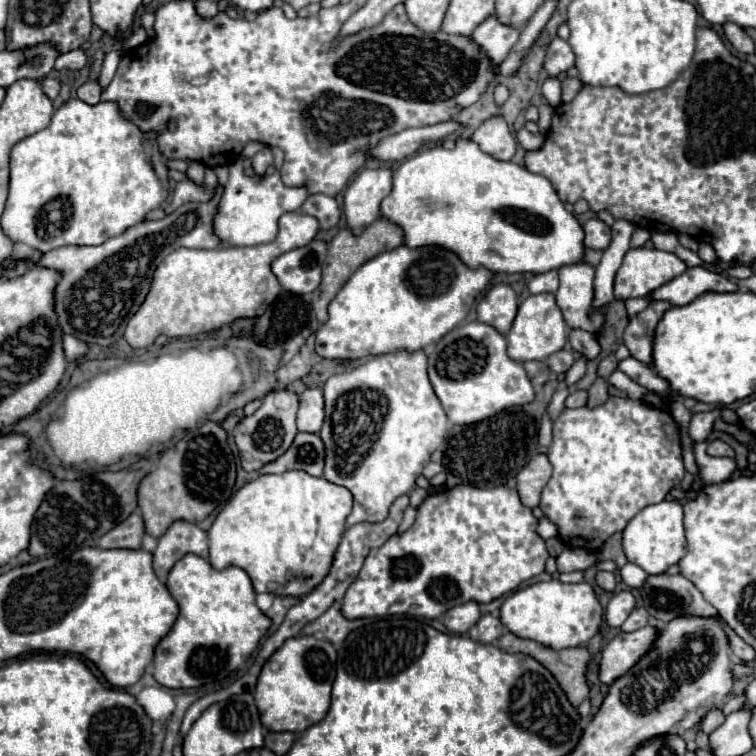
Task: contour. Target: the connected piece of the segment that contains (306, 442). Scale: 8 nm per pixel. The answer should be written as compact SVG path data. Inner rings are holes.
M298 432L292 446L282 456L278 456L278 460L264 464L258 470L258 474L304 470L310 476L322 476L322 468L324 468L324 446L322 446L320 436Z

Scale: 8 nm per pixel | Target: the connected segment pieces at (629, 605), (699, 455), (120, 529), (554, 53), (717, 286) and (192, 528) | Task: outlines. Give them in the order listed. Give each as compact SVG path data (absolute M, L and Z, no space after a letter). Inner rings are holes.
M616 592L606 606L606 622L612 628L620 628L628 614L634 610L634 596L630 592Z
M706 440L694 444L694 456L696 456L696 466L698 466L698 478L708 486L708 484L718 484L730 478L730 474L736 470L736 462L732 458L712 458L706 454Z
M132 512L122 524L112 528L100 538L100 548L126 548L138 550L144 536L144 522L140 512Z
M554 38L548 46L546 52L546 60L544 60L544 70L548 72L548 76L558 76L566 70L570 70L574 66L574 52L568 46L568 42Z
M702 266L688 268L684 274L676 276L668 284L654 290L650 296L654 300L668 300L672 306L690 304L704 292L736 292L738 286L730 282L724 274L710 272Z
M174 522L164 536L158 538L158 546L152 552L154 556L154 572L164 582L170 568L184 556L198 554L208 558L208 538L196 524L190 522Z

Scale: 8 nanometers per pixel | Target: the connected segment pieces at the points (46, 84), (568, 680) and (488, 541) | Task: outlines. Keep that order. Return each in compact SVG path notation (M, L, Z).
M44 78L44 80L42 80L42 88L44 88L46 96L48 96L50 100L54 100L54 98L58 96L58 92L60 92L60 82L58 82L56 78Z
M504 634L498 642L498 648L504 652L522 652L538 660L544 668L552 672L552 676L558 680L560 688L566 692L566 698L574 708L582 700L588 698L588 684L586 684L586 666L590 660L590 654L586 648L564 648L564 650L552 650L544 648L542 644L534 640L524 640L514 634Z
M460 484L452 490L434 492L420 504L416 522L402 536L392 536L366 556L358 578L346 590L342 614L350 620L386 614L438 618L442 612L470 600L492 602L494 598L514 592L524 580L544 572L548 550L544 540L536 534L536 526L538 520L532 510L520 502L518 492L512 488L474 488Z

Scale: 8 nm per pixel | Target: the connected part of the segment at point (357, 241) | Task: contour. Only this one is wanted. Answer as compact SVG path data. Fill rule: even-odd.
M378 218L374 224L366 226L360 236L352 236L350 230L340 230L330 242L328 258L326 258L326 264L322 266L322 282L312 292L312 310L314 310L316 318L318 318L318 322L328 320L328 314L326 314L328 302L338 294L338 290L346 284L346 280L352 276L352 272L356 272L358 266L362 266L366 260L374 258L380 252L398 248L400 244L402 244L402 230L396 224L392 224L390 220L386 220L386 218Z

